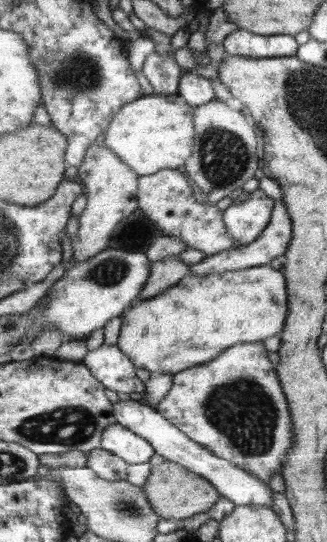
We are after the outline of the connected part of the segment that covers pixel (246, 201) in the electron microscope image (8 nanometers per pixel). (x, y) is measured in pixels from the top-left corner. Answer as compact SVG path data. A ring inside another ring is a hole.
M258 188L242 194L225 211L227 230L235 241L235 247L248 245L269 225L274 212L275 200Z

